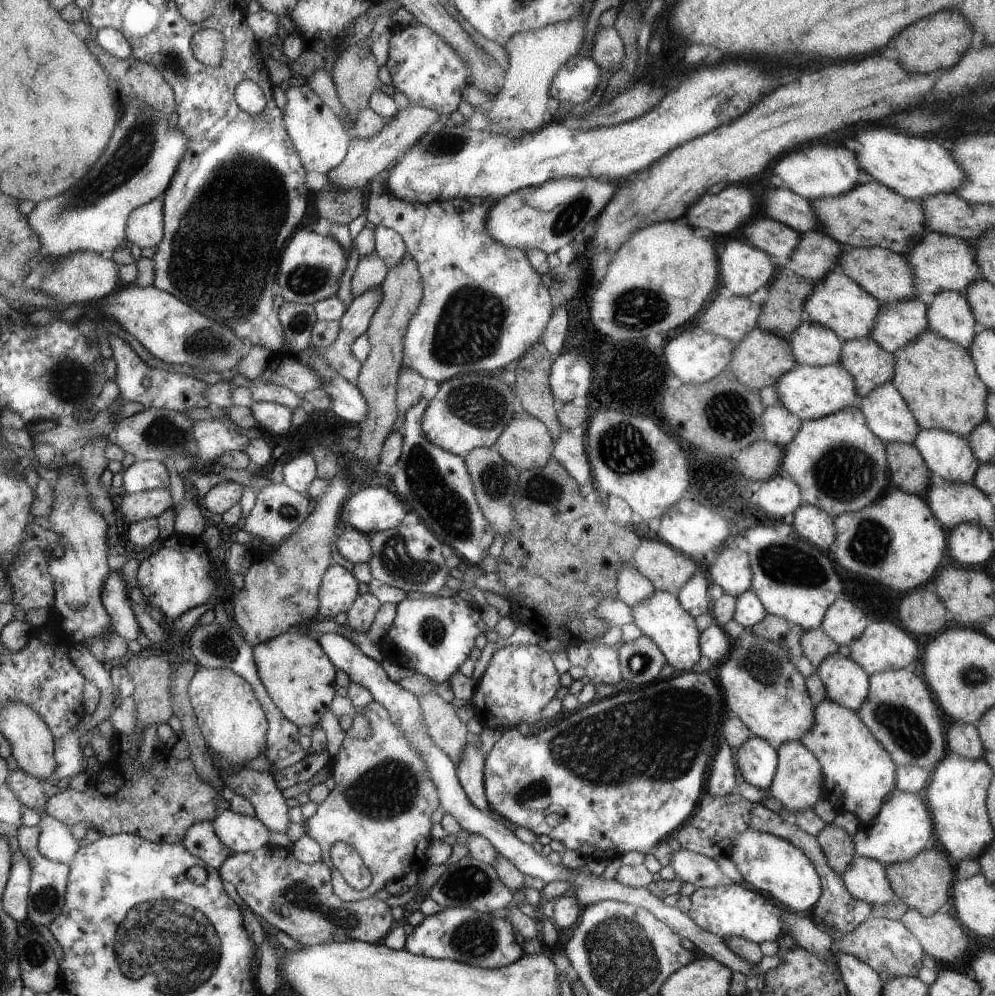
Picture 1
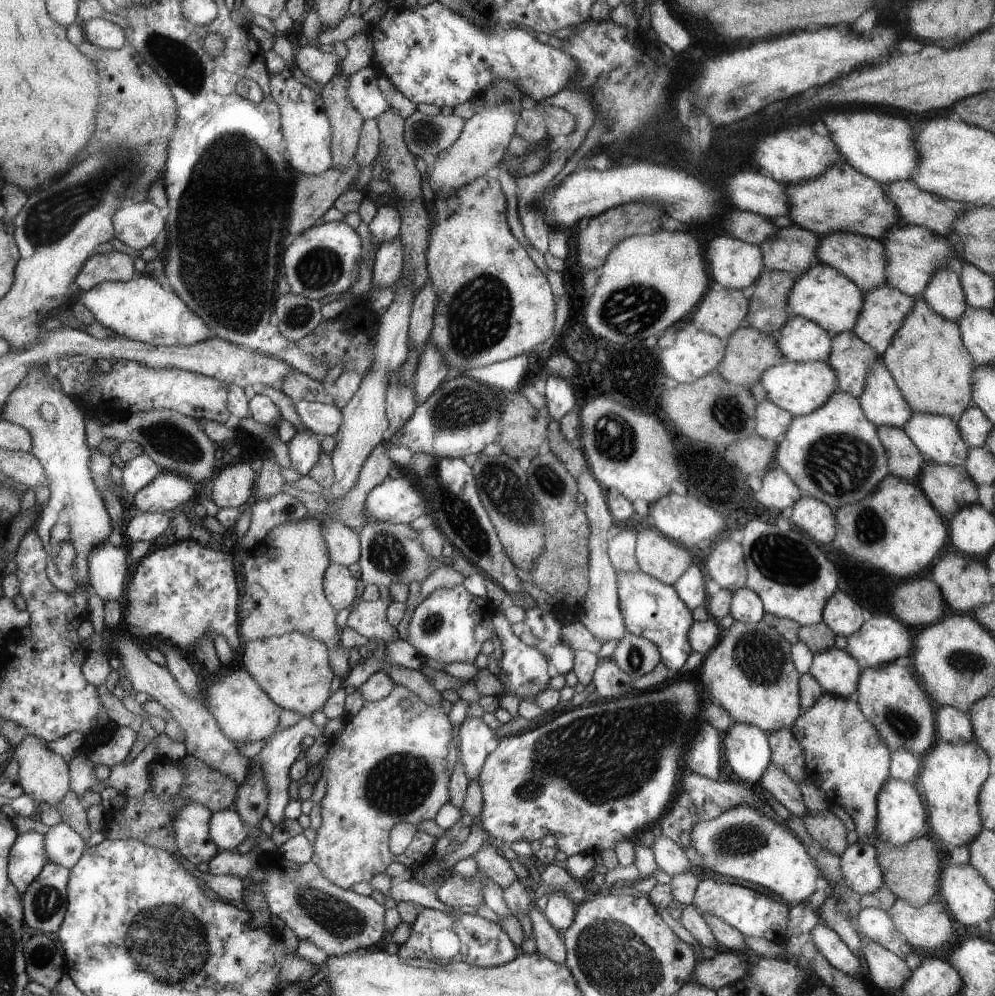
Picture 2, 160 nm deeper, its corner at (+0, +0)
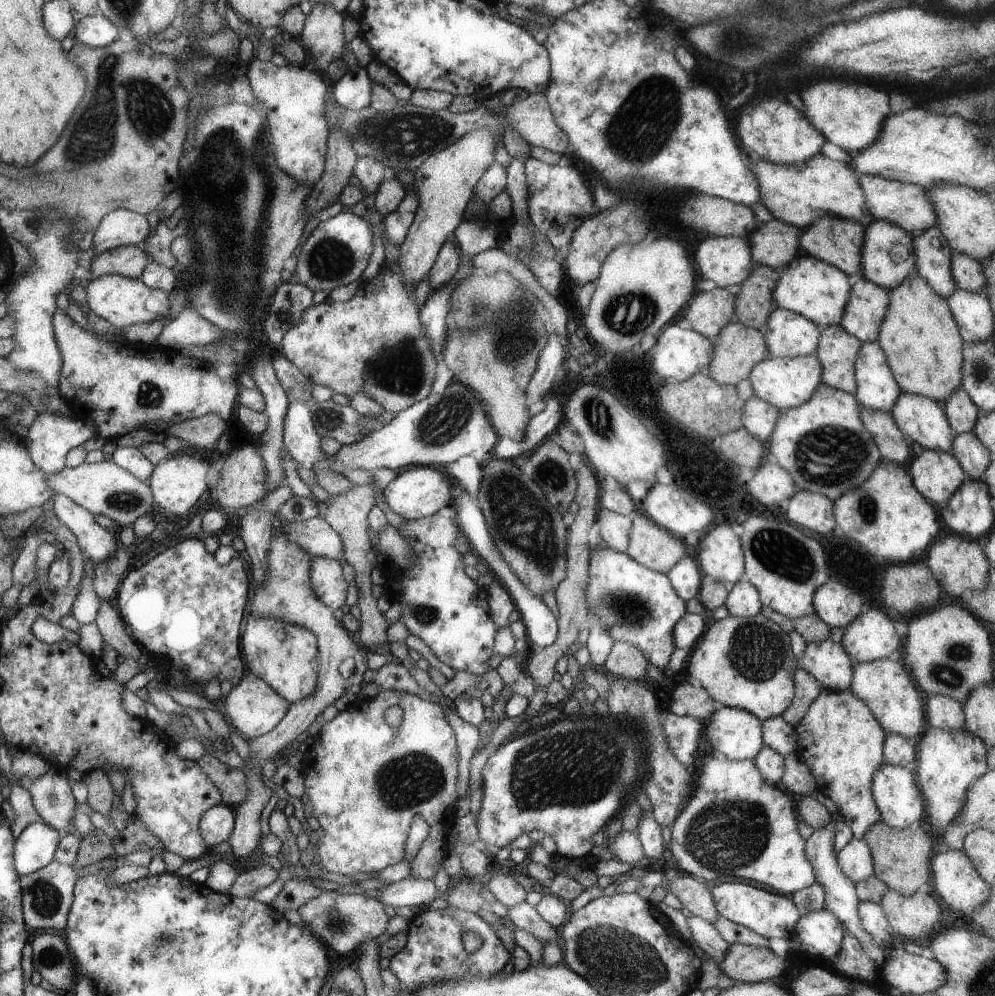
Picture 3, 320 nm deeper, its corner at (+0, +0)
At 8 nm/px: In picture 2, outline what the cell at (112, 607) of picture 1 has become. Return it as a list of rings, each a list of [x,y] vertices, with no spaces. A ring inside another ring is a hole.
[[[110,541],[97,544],[88,553],[89,583],[104,601],[120,601],[126,596],[126,558],[130,553]]]

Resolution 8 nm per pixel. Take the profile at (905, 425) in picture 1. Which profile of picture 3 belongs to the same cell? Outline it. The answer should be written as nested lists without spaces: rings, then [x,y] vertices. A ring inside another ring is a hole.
[[[874,341],[862,343],[854,363],[857,382],[855,397],[860,405],[890,412],[901,393],[886,355]]]

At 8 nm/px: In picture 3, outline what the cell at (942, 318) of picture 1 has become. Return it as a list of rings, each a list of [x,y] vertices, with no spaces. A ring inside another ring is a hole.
[[[933,227],[914,234],[915,270],[940,296],[947,298],[956,289],[951,273],[953,251],[940,229]]]

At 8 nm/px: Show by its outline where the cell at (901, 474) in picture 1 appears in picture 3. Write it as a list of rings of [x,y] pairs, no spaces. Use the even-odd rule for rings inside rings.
[[[859,406],[864,428],[870,433],[874,444],[881,451],[882,460],[906,467],[913,456],[910,442],[900,432],[889,412]]]

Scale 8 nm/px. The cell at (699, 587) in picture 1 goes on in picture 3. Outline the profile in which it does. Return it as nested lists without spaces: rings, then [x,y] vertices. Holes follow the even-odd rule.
[[[688,554],[682,557],[667,572],[667,575],[670,584],[684,602],[694,598],[702,586],[701,569]]]

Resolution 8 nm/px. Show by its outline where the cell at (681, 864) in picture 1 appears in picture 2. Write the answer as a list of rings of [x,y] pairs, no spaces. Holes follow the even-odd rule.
[[[664,834],[654,839],[651,849],[659,870],[667,872],[670,876],[698,870],[692,867],[682,847]]]

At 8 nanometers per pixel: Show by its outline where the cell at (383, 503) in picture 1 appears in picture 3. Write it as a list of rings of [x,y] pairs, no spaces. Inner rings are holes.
[[[428,466],[417,467],[398,473],[397,477],[384,488],[382,493],[386,497],[389,507],[396,514],[400,514],[406,521],[409,521],[410,519],[416,520],[433,515],[438,513],[441,508],[450,506],[453,502],[452,489],[454,483],[446,471],[439,472]]]

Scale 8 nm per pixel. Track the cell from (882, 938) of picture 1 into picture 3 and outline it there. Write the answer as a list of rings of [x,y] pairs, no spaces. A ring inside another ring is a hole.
[[[860,901],[857,906],[857,913],[865,931],[874,940],[887,946],[891,946],[894,943],[895,939],[890,934],[889,922],[880,903]]]

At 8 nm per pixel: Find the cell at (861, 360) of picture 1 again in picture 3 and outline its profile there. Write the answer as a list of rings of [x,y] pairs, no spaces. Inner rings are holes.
[[[839,324],[821,329],[814,352],[823,368],[821,382],[842,392],[855,394],[854,363],[862,343]]]

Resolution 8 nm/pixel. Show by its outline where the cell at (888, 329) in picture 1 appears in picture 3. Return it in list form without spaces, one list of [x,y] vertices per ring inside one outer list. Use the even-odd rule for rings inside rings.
[[[862,278],[851,286],[839,325],[860,342],[874,342],[888,303],[889,290]]]

